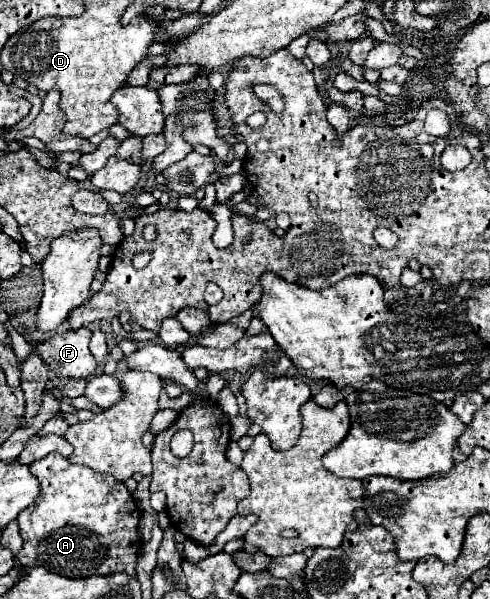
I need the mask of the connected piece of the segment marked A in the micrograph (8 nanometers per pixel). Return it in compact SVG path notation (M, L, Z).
M51 453L30 466L41 485L39 497L17 515L23 547L17 553L21 565L45 567L63 577L89 577L127 573L135 577L141 539L137 533L141 511L125 483L111 475L73 465Z

